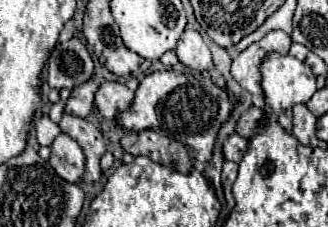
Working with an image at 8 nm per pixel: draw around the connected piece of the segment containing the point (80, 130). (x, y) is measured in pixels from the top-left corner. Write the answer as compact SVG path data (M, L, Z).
M63 114L63 120L59 124L61 132L71 136L85 152L87 168L85 168L85 182L97 182L101 178L101 166L99 160L105 154L105 142L101 132L83 118L73 118L71 114Z

